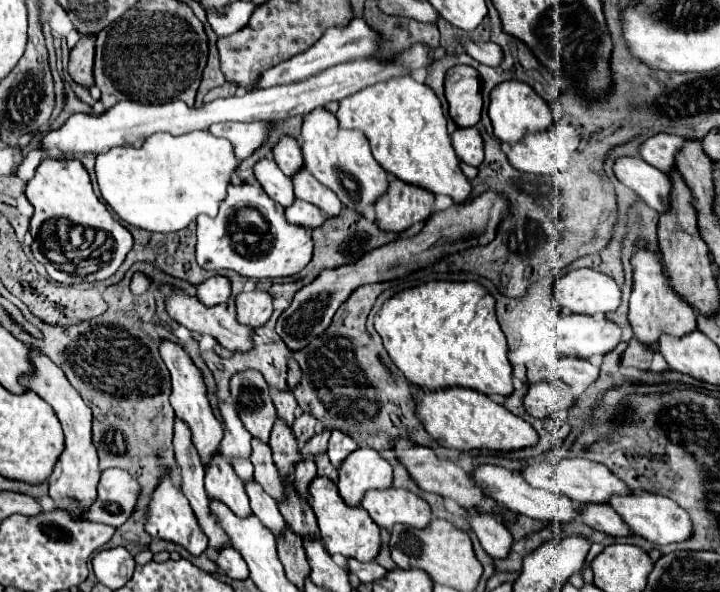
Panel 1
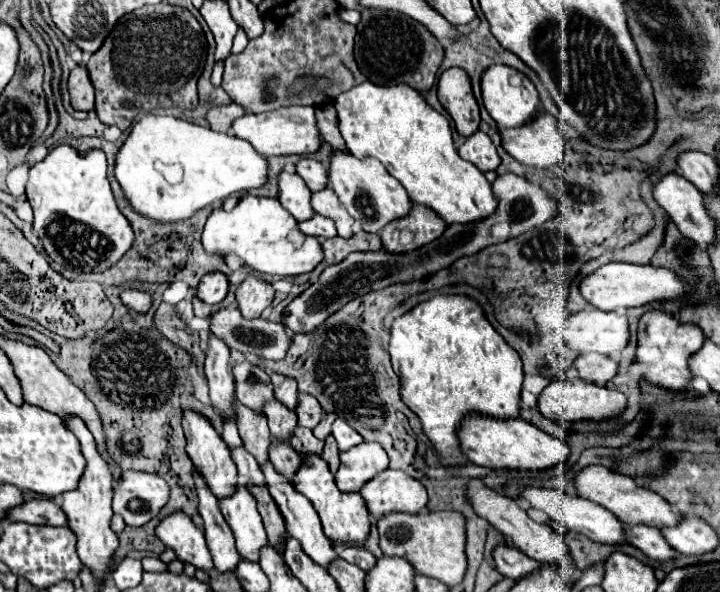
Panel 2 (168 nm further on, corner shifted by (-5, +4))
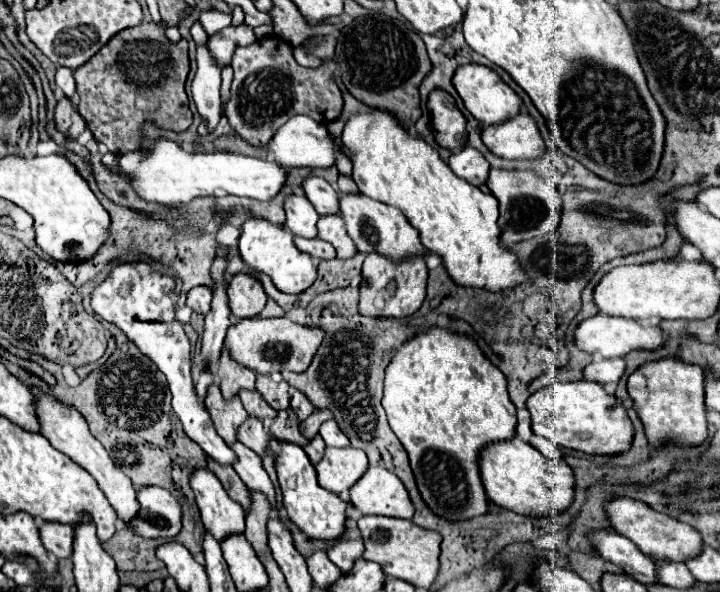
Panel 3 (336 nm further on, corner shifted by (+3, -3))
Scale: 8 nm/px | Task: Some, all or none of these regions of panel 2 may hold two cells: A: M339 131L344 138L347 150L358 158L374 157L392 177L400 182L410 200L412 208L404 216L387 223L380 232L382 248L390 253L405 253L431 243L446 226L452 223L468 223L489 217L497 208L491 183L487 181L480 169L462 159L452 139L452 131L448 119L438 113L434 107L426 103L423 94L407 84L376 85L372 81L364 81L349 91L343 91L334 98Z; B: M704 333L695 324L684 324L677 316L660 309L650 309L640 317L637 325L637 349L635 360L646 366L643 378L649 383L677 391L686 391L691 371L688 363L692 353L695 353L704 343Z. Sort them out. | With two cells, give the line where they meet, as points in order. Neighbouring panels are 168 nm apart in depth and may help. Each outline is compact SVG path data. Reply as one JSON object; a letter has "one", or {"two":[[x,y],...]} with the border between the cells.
{"A":{"two":[[413,202],[422,203],[430,207],[446,225]]},"B":"one"}

